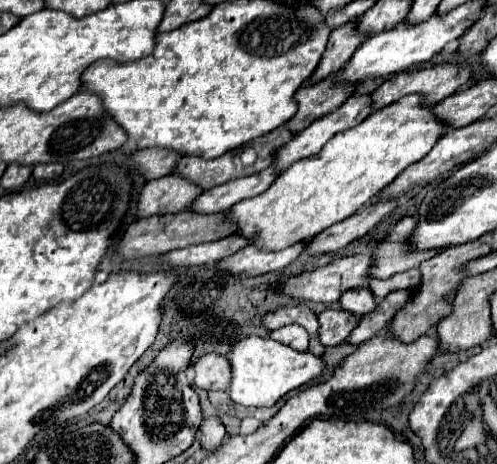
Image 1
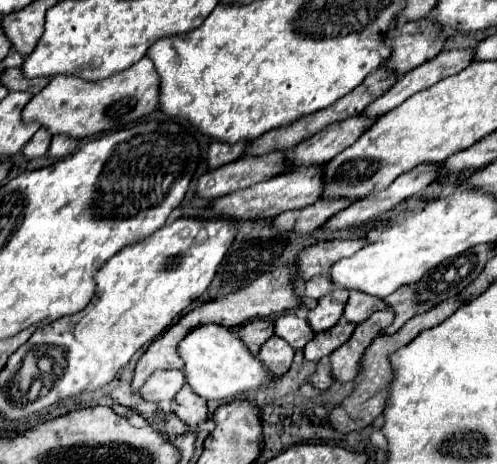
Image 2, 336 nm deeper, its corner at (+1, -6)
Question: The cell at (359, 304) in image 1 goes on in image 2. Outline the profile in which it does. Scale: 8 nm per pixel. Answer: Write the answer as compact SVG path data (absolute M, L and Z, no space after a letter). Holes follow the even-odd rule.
M333 288L327 296L319 298L317 306L307 312L307 322L309 322L311 330L323 332L323 330L335 326L339 322L339 318L343 316L347 296L349 296L349 292L345 292L345 288Z

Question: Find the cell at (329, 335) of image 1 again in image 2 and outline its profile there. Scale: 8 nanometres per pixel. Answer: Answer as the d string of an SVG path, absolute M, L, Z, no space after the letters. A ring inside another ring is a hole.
M287 312L275 320L275 336L287 340L291 348L305 348L305 344L315 334L303 316L297 316L295 312Z

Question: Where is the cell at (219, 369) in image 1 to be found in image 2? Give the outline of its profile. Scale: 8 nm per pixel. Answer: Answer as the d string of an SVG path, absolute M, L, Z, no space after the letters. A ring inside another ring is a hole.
M155 370L149 376L149 380L141 386L139 396L147 402L165 404L179 392L183 384L185 384L185 376L181 370Z

